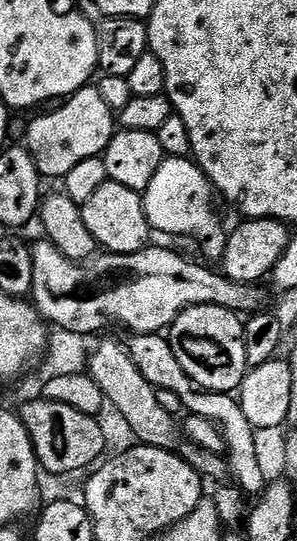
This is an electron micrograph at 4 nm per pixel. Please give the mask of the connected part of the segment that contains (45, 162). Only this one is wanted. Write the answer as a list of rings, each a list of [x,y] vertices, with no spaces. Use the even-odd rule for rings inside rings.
[[[97,87],[78,89],[73,96],[51,108],[43,111],[48,113],[43,113],[28,123],[25,148],[30,151],[33,163],[44,178],[61,179],[66,173],[73,171],[77,163],[103,156],[109,143],[115,138],[117,117],[109,103],[101,99],[101,91]]]

